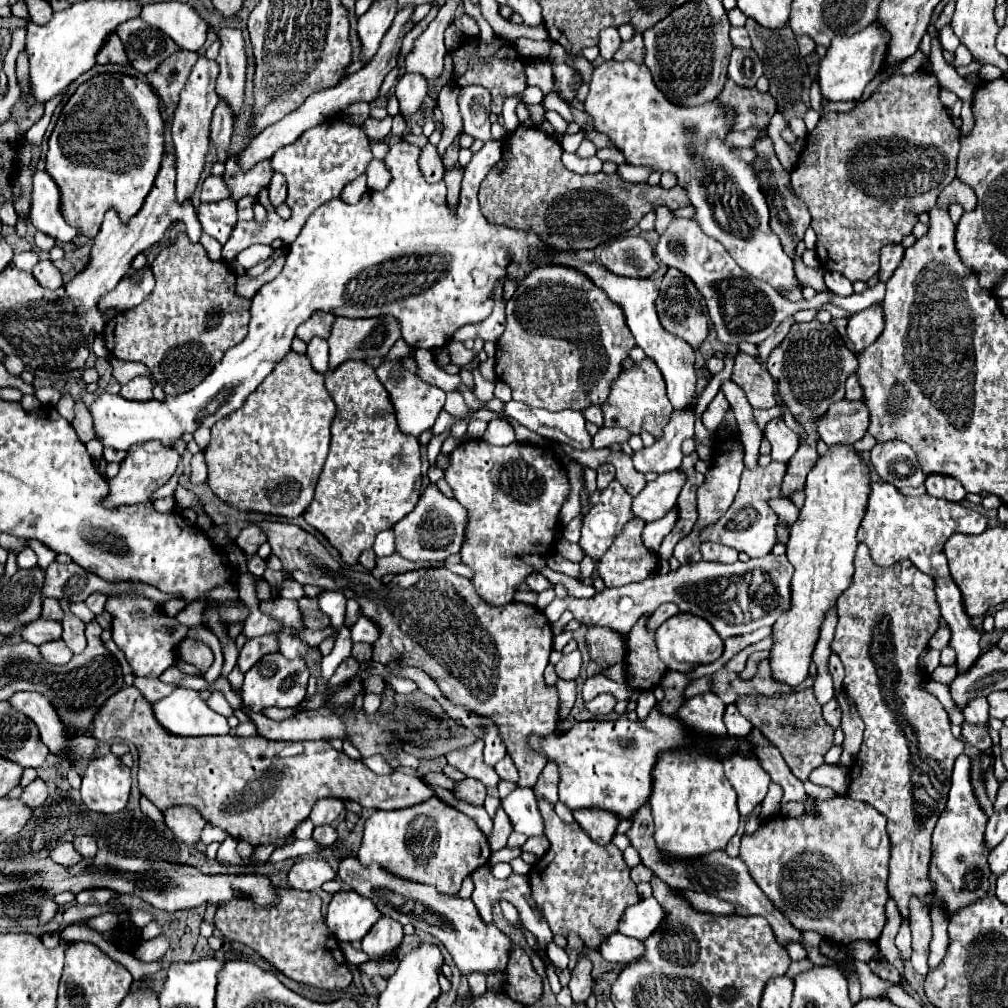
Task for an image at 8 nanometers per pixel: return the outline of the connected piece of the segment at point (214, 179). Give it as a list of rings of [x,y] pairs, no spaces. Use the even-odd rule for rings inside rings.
[[[211,175],[203,181],[203,187],[201,187],[201,201],[203,203],[209,203],[209,201],[221,201],[221,199],[227,199],[231,193],[225,185],[225,179],[223,177],[217,177],[217,175]]]

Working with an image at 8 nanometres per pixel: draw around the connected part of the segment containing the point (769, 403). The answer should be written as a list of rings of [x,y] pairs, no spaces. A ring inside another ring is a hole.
[[[743,351],[735,355],[731,381],[745,391],[755,409],[771,409],[775,405],[775,381],[767,373],[765,365],[759,365],[751,355]]]

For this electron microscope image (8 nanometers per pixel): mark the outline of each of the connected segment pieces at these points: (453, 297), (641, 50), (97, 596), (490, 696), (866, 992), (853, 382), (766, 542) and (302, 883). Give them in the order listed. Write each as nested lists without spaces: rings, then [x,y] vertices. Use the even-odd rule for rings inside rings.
[[[395,141],[389,145],[389,153],[385,155],[383,163],[391,173],[391,181],[385,191],[365,191],[361,201],[357,205],[347,205],[341,199],[333,199],[315,213],[311,213],[311,219],[307,219],[307,225],[303,225],[299,237],[291,243],[287,261],[283,271],[269,283],[265,283],[255,297],[251,299],[251,321],[249,321],[249,333],[247,337],[231,347],[223,359],[213,367],[213,371],[201,381],[195,389],[183,393],[183,395],[167,395],[165,401],[127,401],[121,395],[103,393],[97,397],[97,401],[91,405],[91,415],[95,421],[95,433],[103,439],[105,447],[127,451],[131,445],[141,445],[147,441],[161,441],[165,445],[173,445],[175,439],[179,439],[183,433],[195,433],[199,427],[213,427],[219,419],[227,417],[235,409],[239,409],[245,399],[263,383],[263,379],[275,369],[275,365],[291,351],[291,341],[295,337],[295,329],[307,321],[315,311],[329,311],[335,317],[379,317],[379,315],[393,315],[401,321],[403,339],[413,349],[439,349],[449,343],[451,335],[469,323],[479,323],[487,319],[493,311],[493,291],[495,283],[505,283],[507,279],[521,283],[529,271],[535,269],[535,263],[531,263],[529,257],[551,259],[555,265],[565,265],[581,271],[587,275],[599,289],[607,293],[607,297],[613,303],[619,303],[619,307],[625,313],[627,327],[631,329],[631,335],[635,337],[637,347],[641,347],[651,359],[659,371],[663,373],[669,401],[675,409],[683,409],[693,401],[695,395],[695,351],[679,337],[667,333],[657,317],[655,311],[655,299],[659,295],[659,287],[649,279],[627,279],[611,273],[609,269],[603,269],[599,263],[587,263],[575,257],[575,251],[559,251],[547,243],[541,241],[541,237],[533,231],[515,231],[505,225],[491,225],[479,209],[477,191],[481,181],[487,177],[491,169],[505,169],[503,161],[503,145],[499,141],[489,141],[483,145],[479,153],[473,155],[469,165],[465,167],[467,183],[461,185],[459,195],[459,209],[457,213],[449,211],[447,205],[447,187],[445,183],[429,185],[425,177],[419,171],[417,159],[419,159],[419,147],[413,147],[405,141]]]
[[[633,35],[631,41],[621,43],[619,51],[615,53],[615,61],[635,61],[635,63],[643,63],[645,57],[645,45],[643,45],[643,37],[641,35]]]
[[[93,593],[85,600],[87,607],[97,616],[104,611],[107,597],[101,593]]]
[[[259,523],[263,531],[269,535],[269,545],[273,555],[277,555],[283,563],[283,571],[291,575],[301,585],[317,585],[321,589],[341,589],[347,599],[355,599],[361,607],[361,613],[369,617],[379,627],[379,641],[373,645],[373,661],[377,663],[393,663],[399,661],[405,667],[423,669],[443,691],[443,695],[455,703],[463,705],[479,715],[491,717],[499,727],[499,733],[507,745],[507,753],[513,759],[517,771],[521,773],[519,785],[533,787],[537,777],[541,775],[547,757],[543,753],[535,753],[531,745],[527,745],[531,735],[547,737],[557,727],[557,691],[555,687],[547,687],[543,681],[543,671],[549,663],[549,653],[553,649],[553,631],[547,617],[533,605],[517,603],[493,607],[487,605],[477,593],[469,579],[453,575],[449,569],[419,569],[395,575],[391,583],[381,583],[371,579],[369,571],[353,571],[351,567],[343,567],[337,563],[329,551],[307,531],[293,523]]]
[[[855,961],[855,971],[861,979],[861,995],[863,997],[881,997],[881,991],[885,991],[887,987],[891,987],[891,983],[881,981],[869,967],[867,963]]]
[[[851,375],[851,377],[847,379],[845,399],[847,399],[847,401],[859,401],[861,397],[863,397],[863,391],[861,391],[861,387],[859,387],[859,381],[857,381],[855,375]]]
[[[771,461],[771,465],[757,467],[753,471],[745,469],[741,477],[741,487],[739,487],[739,493],[733,505],[715,525],[701,531],[701,541],[713,541],[713,543],[727,545],[739,553],[741,551],[747,553],[749,557],[765,557],[767,553],[771,553],[773,545],[777,543],[777,535],[775,535],[777,515],[769,507],[767,501],[771,497],[781,497],[779,489],[781,489],[783,477],[785,477],[785,463],[779,463],[779,461]]]
[[[303,859],[295,863],[289,871],[289,887],[303,889],[303,891],[315,891],[323,883],[333,881],[335,877],[337,877],[335,871],[325,859]]]

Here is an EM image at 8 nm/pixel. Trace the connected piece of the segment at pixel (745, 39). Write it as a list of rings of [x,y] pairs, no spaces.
[[[733,27],[731,33],[729,33],[729,39],[731,39],[733,47],[743,47],[743,49],[751,47],[751,41],[749,41],[749,35],[747,35],[745,27]]]

